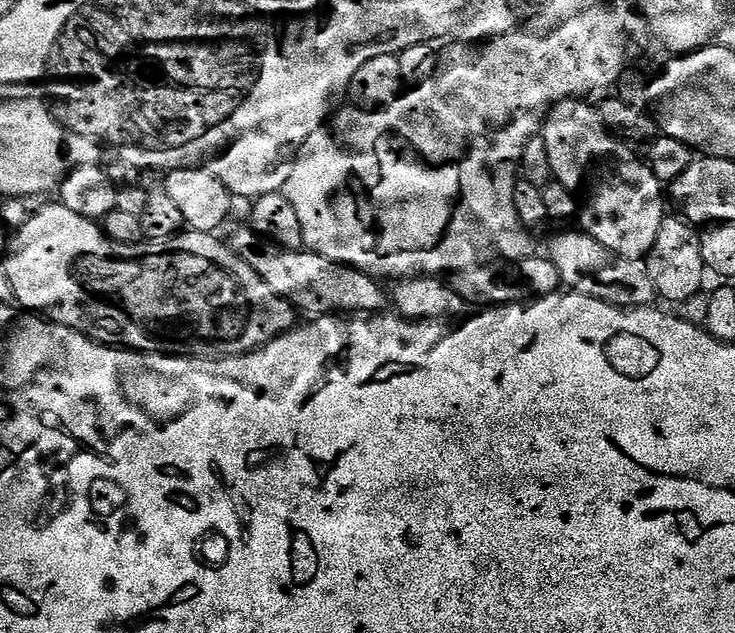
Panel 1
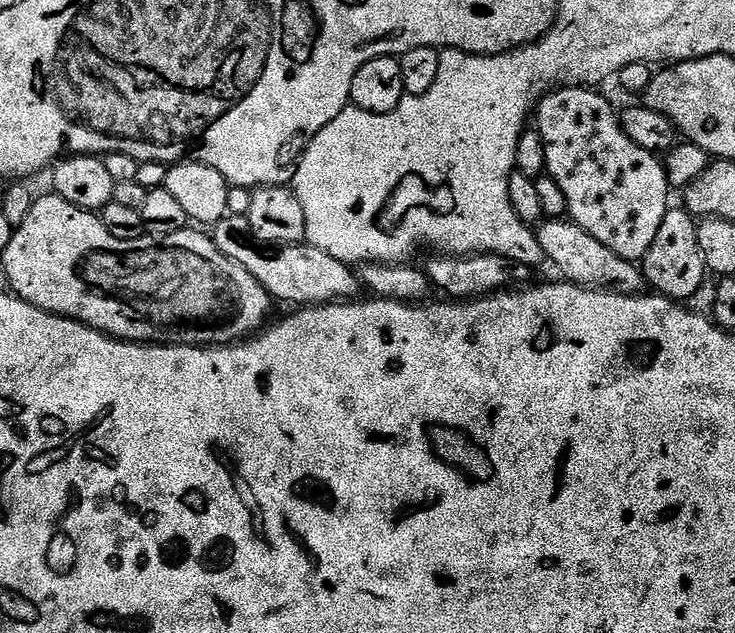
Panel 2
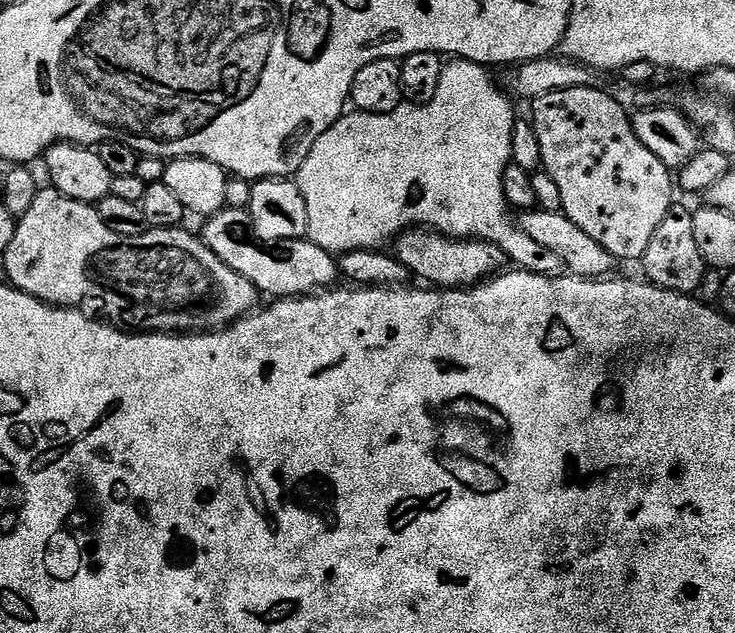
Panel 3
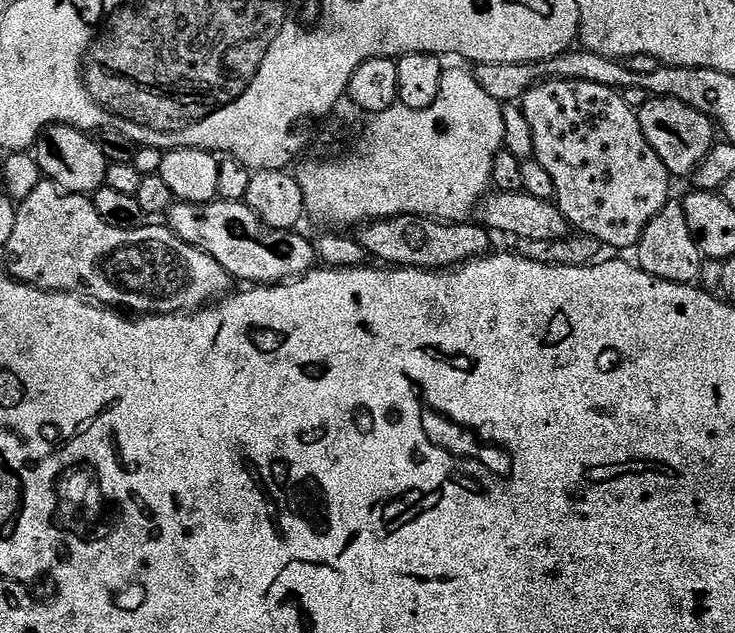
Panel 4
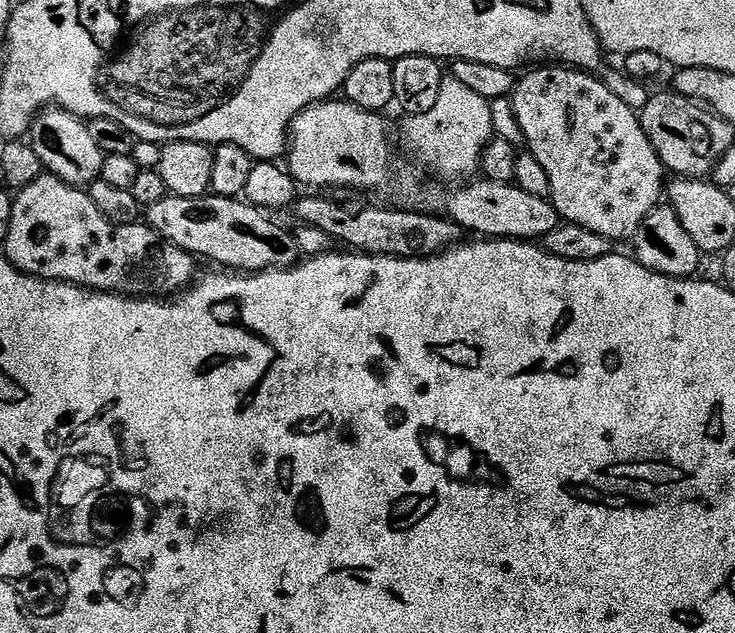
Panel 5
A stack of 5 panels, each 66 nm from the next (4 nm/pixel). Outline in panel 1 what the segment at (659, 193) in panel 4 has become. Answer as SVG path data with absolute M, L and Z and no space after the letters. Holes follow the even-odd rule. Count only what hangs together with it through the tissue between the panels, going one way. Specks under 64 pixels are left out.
M584 98L563 100L548 111L544 120L542 135L546 142L546 154L550 158L553 177L566 190L582 194L578 204L579 227L590 238L602 242L606 250L614 250L622 258L644 260L654 246L654 238L658 238L658 226L662 226L666 209L666 188L660 182L651 165L636 153L631 143L615 136L606 126L599 107Z

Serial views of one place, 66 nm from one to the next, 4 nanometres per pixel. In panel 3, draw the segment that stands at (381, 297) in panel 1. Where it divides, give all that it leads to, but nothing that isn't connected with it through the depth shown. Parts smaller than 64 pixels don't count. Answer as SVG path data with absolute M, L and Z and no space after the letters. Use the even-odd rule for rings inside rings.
M226 206L222 211L215 212L212 216L207 217L203 224L202 239L208 245L208 248L214 250L214 254L218 254L218 258L222 258L222 262L226 262L226 266L230 266L230 270L238 270L238 274L242 274L242 278L249 280L255 286L257 293L264 295L265 292L268 298L307 296L317 290L331 289L337 283L338 273L333 253L322 250L322 246L318 246L313 240L307 238L266 242L262 238L258 238L258 234L254 234L252 220L243 208Z

